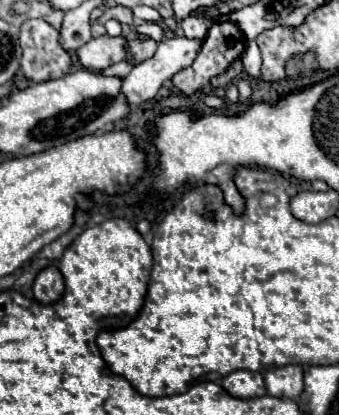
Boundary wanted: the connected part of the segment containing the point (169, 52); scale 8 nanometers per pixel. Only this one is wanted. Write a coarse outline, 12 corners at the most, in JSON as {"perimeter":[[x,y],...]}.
{"perimeter":[[172,37],[138,63],[122,93],[132,107],[150,101],[194,63],[202,39]]}

